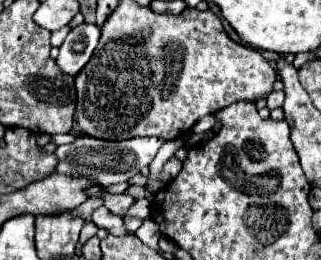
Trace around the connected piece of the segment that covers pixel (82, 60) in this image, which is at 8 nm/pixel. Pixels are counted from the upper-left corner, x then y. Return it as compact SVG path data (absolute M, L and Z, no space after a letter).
M82 22L80 26L72 28L60 46L60 54L56 60L58 66L66 74L76 76L78 70L82 70L84 64L90 60L94 48L98 46L98 40L100 40L100 28L96 24Z

